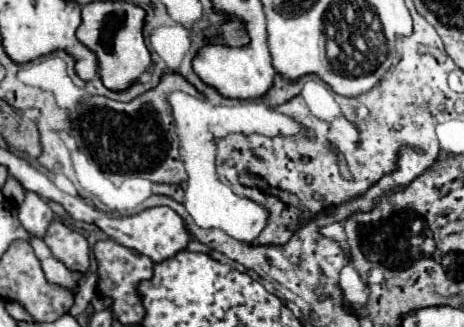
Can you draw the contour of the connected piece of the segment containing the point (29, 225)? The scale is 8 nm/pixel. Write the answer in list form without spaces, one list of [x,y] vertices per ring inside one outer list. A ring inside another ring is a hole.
[[[32,192],[26,194],[24,202],[18,206],[18,212],[20,212],[22,226],[28,230],[30,236],[36,236],[36,238],[44,238],[50,222],[54,220],[50,206]]]

